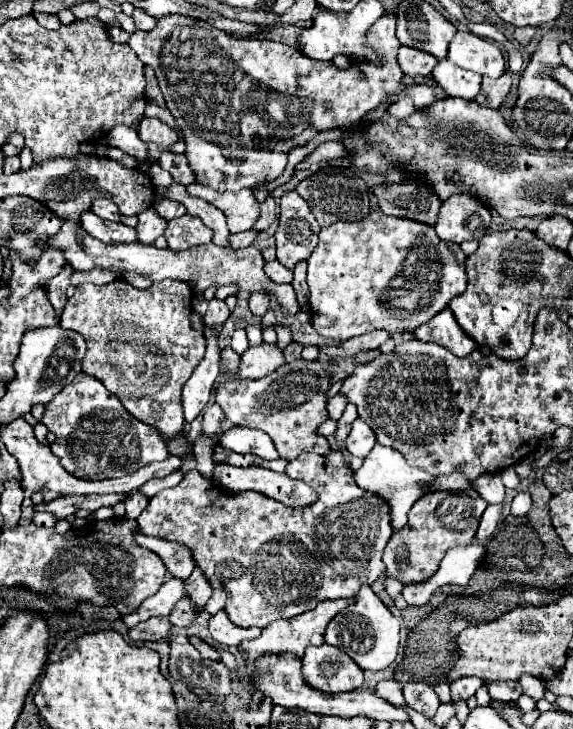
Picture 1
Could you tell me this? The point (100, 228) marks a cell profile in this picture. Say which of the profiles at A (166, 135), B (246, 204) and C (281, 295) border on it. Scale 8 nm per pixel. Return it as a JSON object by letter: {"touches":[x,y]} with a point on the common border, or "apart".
{"A":"apart","B":"apart","C":{"touches":[102,241]}}

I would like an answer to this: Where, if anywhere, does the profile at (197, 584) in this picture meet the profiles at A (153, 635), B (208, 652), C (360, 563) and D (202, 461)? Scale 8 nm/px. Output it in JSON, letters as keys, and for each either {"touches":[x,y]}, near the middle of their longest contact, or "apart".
{"A":"apart","B":"apart","C":{"touches":[205,577]},"D":"apart"}

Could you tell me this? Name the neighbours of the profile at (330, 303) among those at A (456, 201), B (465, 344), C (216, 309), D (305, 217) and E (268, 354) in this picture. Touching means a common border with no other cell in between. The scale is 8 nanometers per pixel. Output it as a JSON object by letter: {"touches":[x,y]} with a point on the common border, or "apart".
{"A":{"touches":[443,239]},"B":{"touches":[430,319]},"C":"apart","D":{"touches":[316,245]},"E":"apart"}

